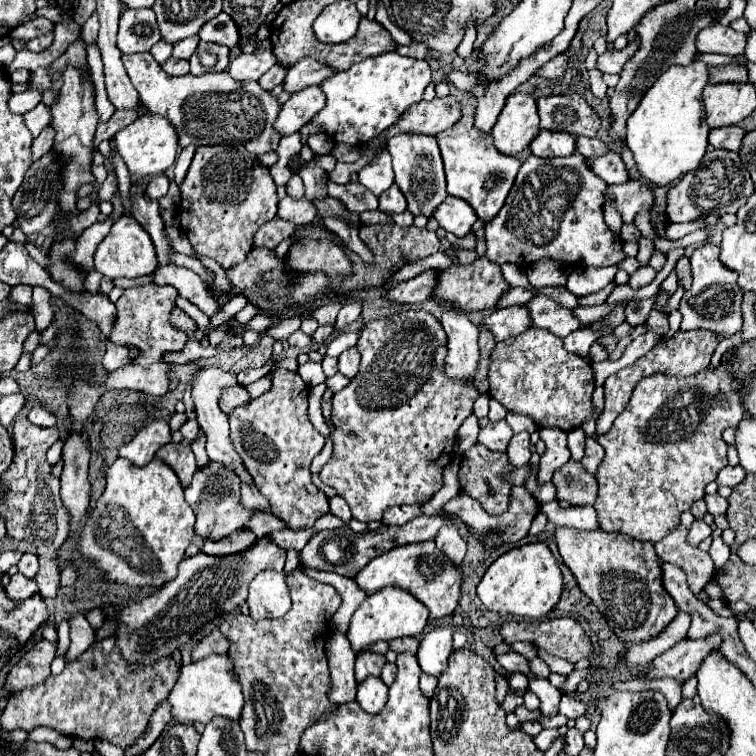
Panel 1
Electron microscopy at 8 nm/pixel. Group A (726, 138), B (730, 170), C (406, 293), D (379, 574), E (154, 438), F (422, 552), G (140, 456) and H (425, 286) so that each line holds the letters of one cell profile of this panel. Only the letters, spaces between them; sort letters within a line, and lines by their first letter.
A
B
C H
D F
E G

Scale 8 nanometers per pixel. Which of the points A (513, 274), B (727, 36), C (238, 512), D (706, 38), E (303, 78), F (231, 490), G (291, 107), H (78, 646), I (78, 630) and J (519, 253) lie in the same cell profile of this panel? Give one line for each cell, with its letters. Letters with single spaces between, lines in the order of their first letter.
A
B D
C F
E
G
H I
J

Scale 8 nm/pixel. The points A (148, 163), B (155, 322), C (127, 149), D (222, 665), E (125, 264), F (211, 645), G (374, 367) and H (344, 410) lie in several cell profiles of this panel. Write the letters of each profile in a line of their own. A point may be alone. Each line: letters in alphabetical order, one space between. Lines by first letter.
A C
B
D
E
F
G H

